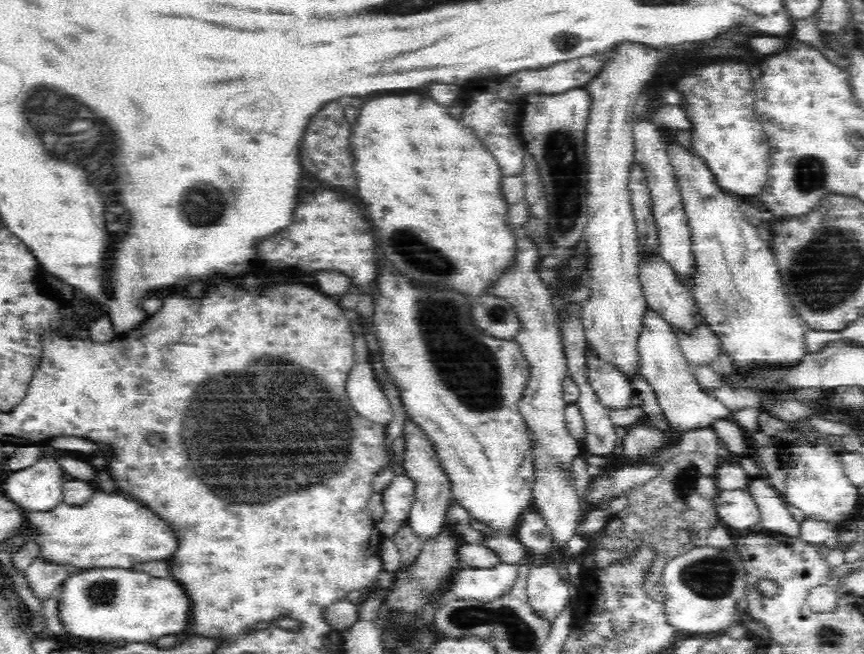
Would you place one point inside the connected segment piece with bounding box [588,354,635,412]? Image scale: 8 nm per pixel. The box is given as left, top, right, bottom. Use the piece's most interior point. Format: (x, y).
(614, 392)

